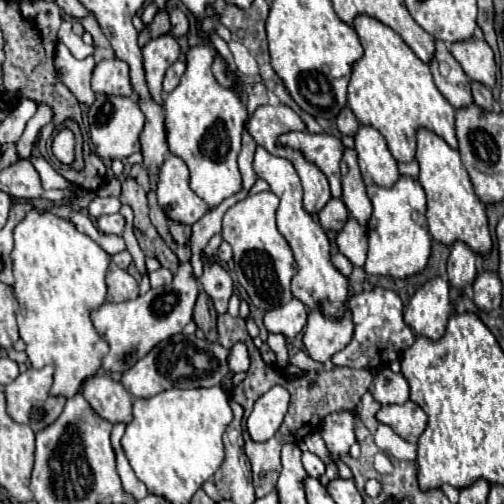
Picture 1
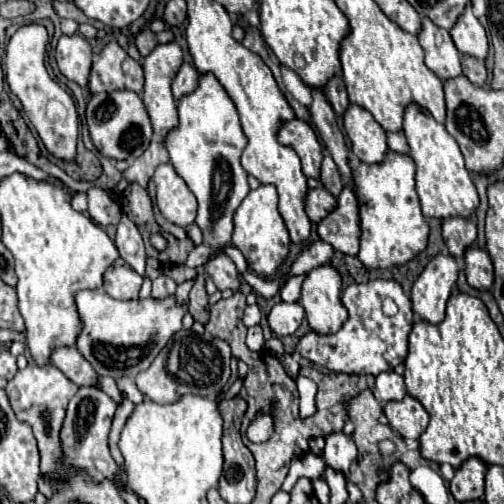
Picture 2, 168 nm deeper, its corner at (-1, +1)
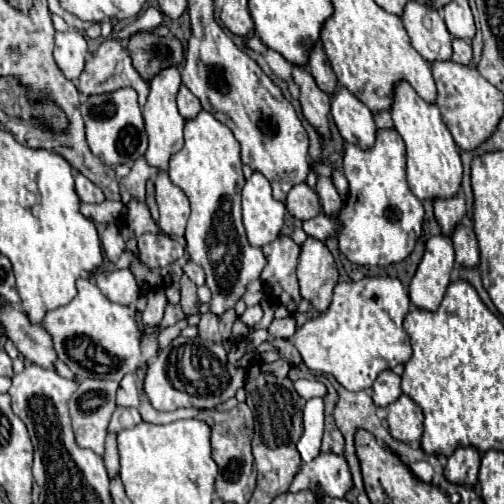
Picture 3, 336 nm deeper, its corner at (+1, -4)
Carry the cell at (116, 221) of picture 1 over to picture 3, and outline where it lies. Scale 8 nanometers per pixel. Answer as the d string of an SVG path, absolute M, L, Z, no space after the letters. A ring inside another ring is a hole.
M75 172L75 190L77 190L81 202L103 202L105 200L101 188L97 188L89 178L85 178L79 172Z

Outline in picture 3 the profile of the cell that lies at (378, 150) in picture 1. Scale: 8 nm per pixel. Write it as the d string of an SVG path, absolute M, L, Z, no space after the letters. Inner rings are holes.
M337 86L335 94L331 96L331 116L345 140L361 148L369 148L369 144L373 144L377 132L373 114L345 86Z

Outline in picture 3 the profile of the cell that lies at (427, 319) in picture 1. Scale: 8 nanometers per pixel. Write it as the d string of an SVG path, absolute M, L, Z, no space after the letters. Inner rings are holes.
M431 236L425 244L425 254L409 284L409 298L417 308L437 310L445 288L451 282L451 268L455 264L453 242L449 236Z

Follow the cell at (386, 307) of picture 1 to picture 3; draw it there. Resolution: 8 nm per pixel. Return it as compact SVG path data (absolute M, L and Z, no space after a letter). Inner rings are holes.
M399 278L339 282L329 308L297 328L289 342L299 350L309 370L331 374L343 388L359 392L371 388L379 372L405 364L411 358L409 336L403 330L403 318L409 308L409 294Z

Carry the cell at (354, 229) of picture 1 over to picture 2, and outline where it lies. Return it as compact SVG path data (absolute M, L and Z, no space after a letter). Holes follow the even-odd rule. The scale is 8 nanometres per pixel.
M345 185L345 189L341 191L337 201L339 201L337 209L331 215L327 215L327 219L323 219L317 225L317 233L335 251L341 251L343 255L357 257L357 253L359 253L359 239L361 239L357 197Z

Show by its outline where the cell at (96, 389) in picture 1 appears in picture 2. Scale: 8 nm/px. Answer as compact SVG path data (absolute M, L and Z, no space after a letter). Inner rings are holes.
M75 347L55 349L51 355L51 363L79 387L101 387L99 375Z

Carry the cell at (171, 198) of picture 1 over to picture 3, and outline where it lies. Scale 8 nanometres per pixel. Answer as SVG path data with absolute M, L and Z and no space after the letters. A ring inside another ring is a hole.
M159 172L155 180L157 204L159 204L159 228L169 236L183 236L189 218L189 200L181 188L177 188L165 172Z

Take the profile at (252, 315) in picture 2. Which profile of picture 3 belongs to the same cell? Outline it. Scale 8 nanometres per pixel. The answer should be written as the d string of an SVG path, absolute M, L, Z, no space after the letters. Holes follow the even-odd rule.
M255 304L255 306L247 306L247 310L245 310L245 314L241 316L241 320L251 328L253 324L257 324L257 322L261 320L261 316L263 316L263 310L261 310L259 304Z

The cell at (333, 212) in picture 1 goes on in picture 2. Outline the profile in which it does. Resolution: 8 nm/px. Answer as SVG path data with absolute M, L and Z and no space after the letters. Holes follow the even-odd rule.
M317 187L307 193L307 215L313 223L323 221L335 207L337 207L337 197L333 197L325 187Z

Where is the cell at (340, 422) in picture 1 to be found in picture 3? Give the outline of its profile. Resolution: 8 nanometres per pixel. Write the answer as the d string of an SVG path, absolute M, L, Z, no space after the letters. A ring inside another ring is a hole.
M319 454L315 460L301 466L289 492L321 490L323 496L345 498L351 486L353 482L345 458L337 454Z

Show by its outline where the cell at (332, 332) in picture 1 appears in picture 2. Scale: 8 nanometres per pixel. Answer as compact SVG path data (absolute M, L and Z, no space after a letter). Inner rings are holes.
M323 265L307 273L301 305L311 331L333 335L343 327L349 313L341 303L341 277L331 265Z

